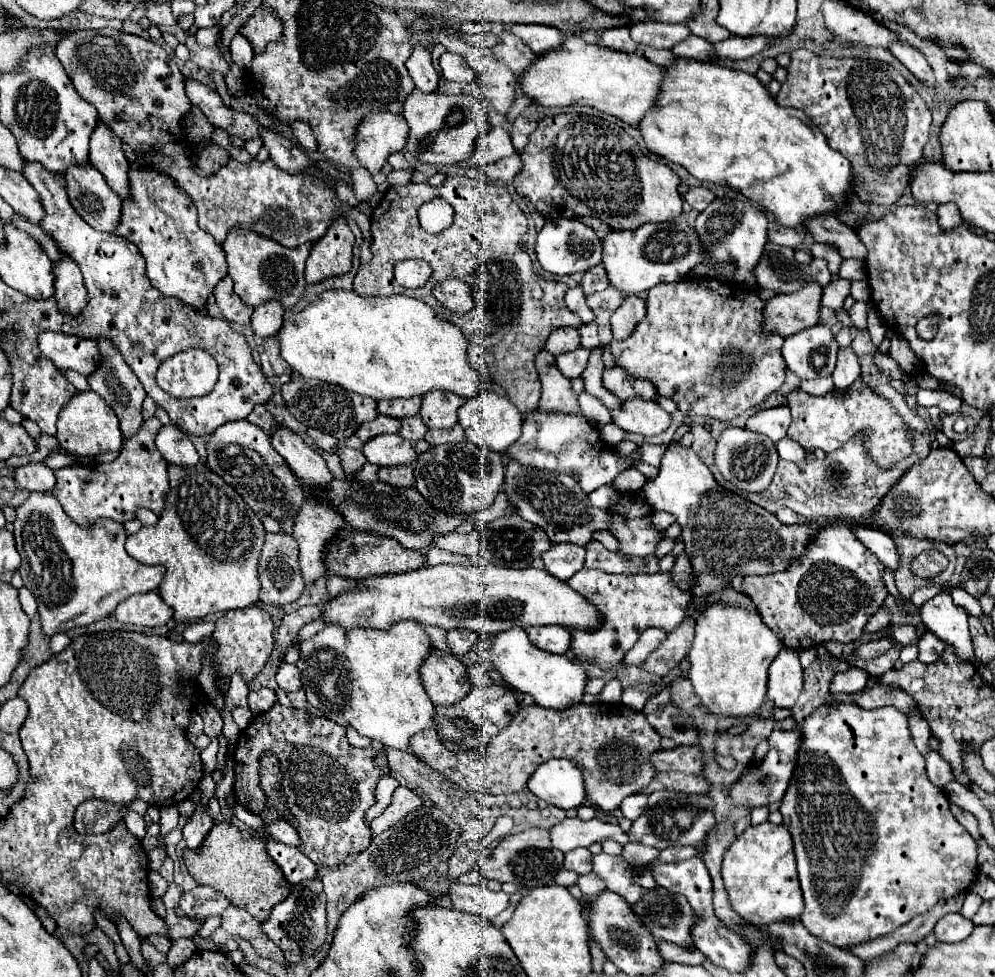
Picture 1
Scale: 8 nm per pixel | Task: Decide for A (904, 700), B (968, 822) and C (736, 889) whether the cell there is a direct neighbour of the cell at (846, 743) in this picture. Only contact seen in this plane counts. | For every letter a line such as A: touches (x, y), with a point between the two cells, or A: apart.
A: touches (881, 707)
B: touches (962, 825)
C: touches (794, 852)

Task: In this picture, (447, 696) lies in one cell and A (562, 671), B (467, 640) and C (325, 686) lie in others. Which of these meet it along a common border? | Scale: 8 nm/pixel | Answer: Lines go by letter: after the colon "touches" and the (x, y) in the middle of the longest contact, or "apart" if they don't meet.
A: touches (463, 663)
B: touches (453, 654)
C: touches (421, 680)

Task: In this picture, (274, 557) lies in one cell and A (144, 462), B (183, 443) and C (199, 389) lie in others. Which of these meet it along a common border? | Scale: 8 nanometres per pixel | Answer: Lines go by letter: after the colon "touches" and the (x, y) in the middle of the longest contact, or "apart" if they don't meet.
A: apart
B: apart
C: apart

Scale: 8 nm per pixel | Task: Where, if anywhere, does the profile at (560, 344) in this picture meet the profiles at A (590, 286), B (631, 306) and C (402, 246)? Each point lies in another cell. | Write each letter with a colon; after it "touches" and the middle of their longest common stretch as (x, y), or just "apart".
A: apart
B: apart
C: touches (557, 329)

